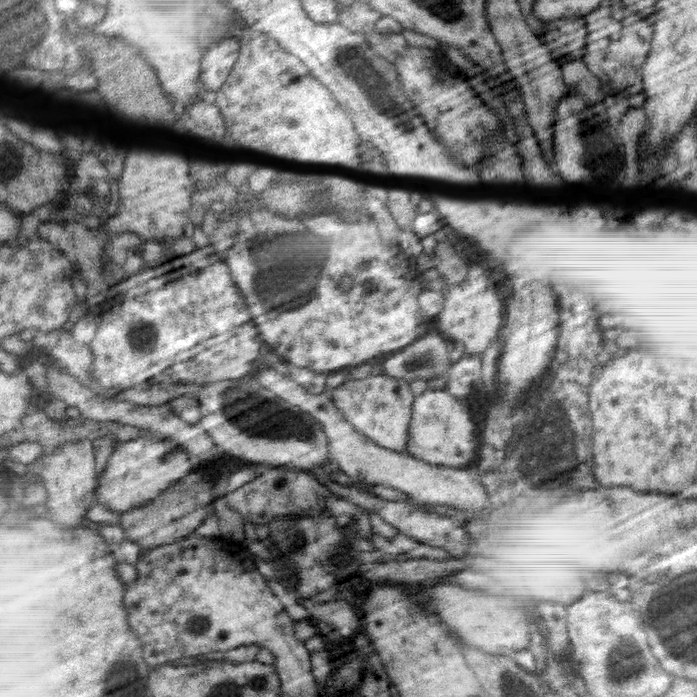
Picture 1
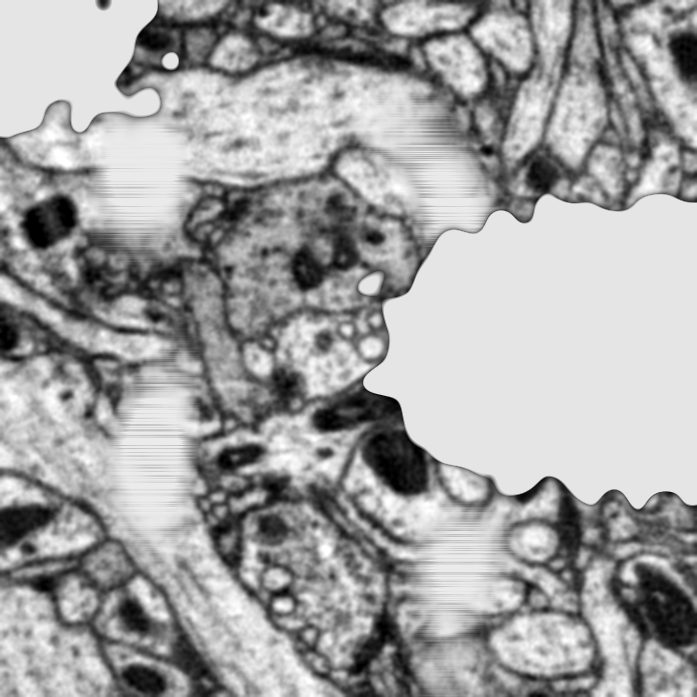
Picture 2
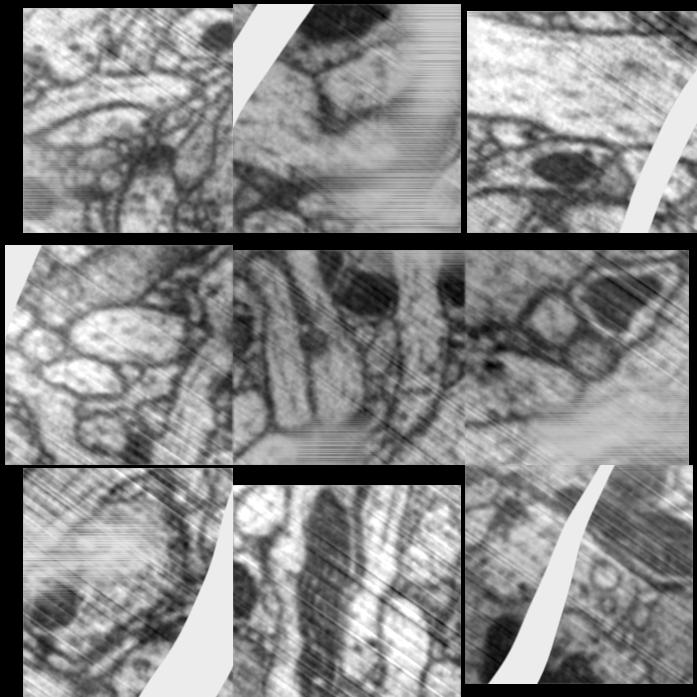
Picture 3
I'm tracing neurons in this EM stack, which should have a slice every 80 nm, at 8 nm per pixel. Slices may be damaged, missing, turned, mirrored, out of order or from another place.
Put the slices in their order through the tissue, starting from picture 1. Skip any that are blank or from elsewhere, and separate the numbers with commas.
1, 3, 2

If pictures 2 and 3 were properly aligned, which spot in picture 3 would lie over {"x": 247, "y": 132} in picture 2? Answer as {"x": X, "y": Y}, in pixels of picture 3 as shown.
{"x": 672, "y": 89}

